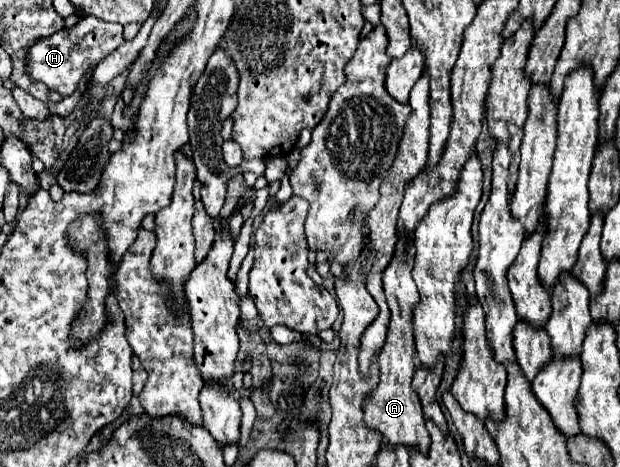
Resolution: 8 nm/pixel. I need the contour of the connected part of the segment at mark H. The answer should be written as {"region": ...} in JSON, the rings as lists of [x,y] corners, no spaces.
{"region":[[[84,16],[80,22],[70,30],[60,30],[52,36],[38,38],[26,54],[26,74],[32,82],[46,84],[48,90],[58,92],[62,96],[70,96],[76,88],[80,78],[86,70],[94,70],[96,64],[114,52],[122,44],[122,24],[98,20],[94,16]]]}

